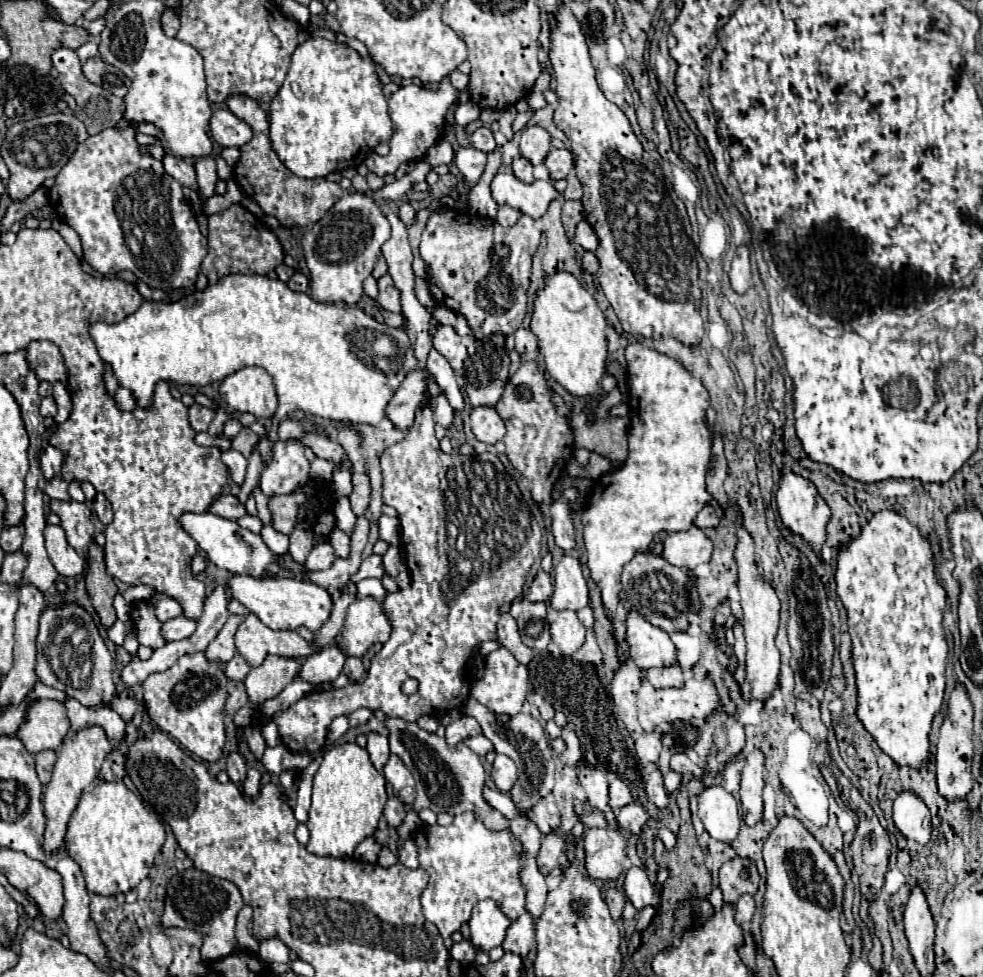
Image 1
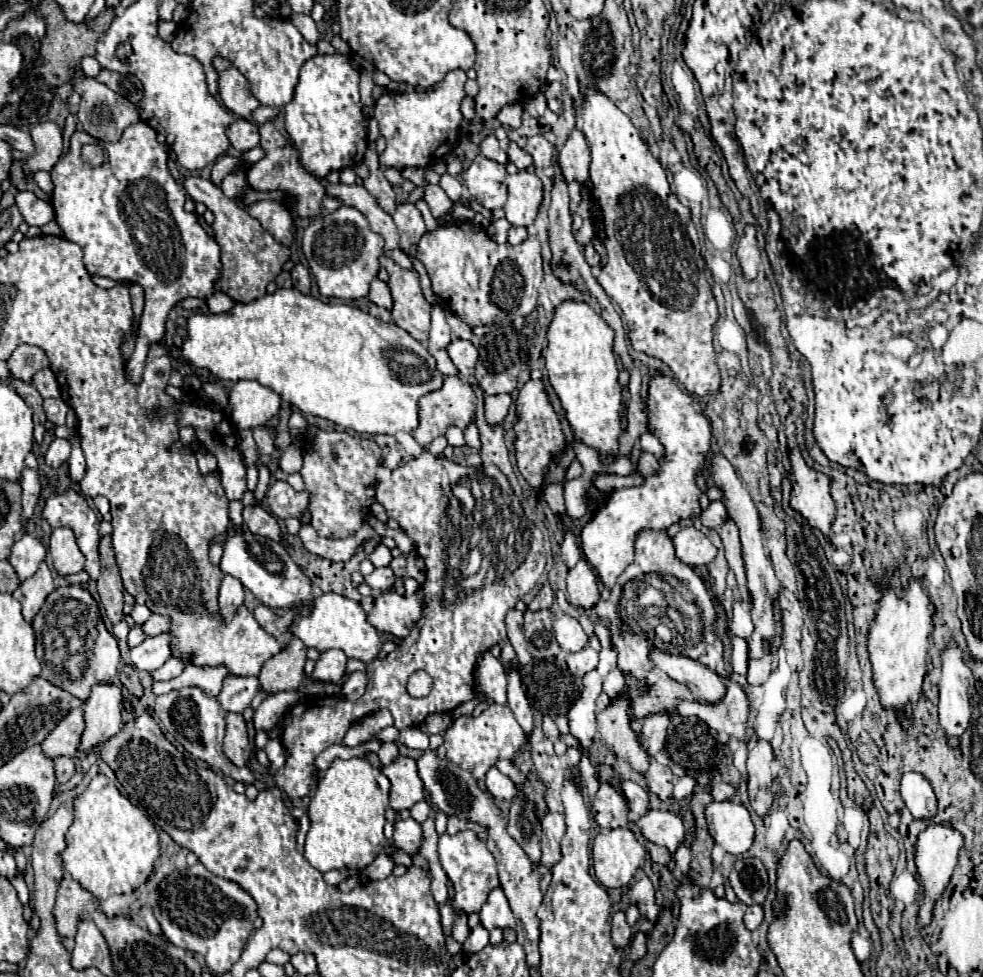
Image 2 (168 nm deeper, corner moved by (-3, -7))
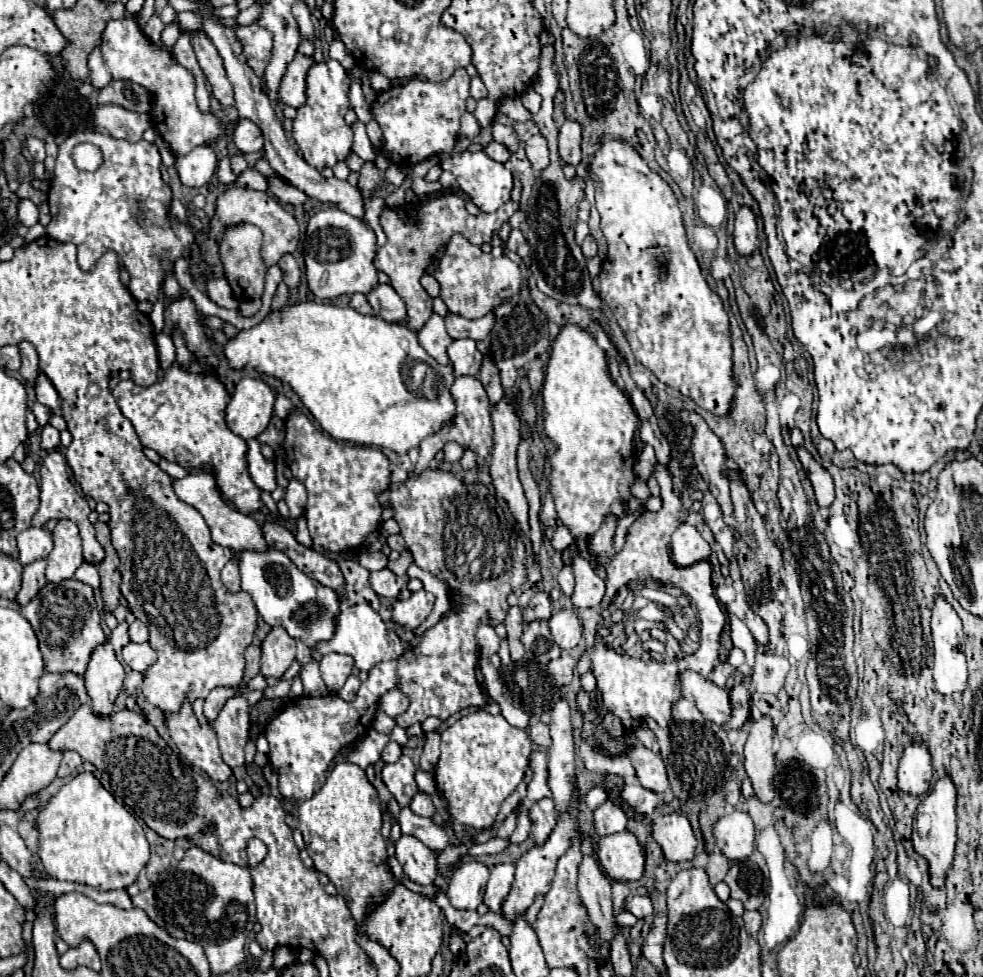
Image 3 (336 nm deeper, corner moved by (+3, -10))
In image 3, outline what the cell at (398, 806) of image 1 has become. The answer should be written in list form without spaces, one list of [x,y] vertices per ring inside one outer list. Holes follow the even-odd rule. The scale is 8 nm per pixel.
[[[401,834],[395,842],[395,856],[403,866],[403,872],[409,880],[417,884],[433,884],[437,876],[437,856],[415,836]]]

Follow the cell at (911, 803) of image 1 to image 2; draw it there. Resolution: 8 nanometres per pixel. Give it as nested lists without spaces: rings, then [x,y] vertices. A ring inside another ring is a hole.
[[[909,771],[901,777],[901,797],[909,811],[917,819],[933,819],[937,813],[937,799],[927,777],[917,771]]]

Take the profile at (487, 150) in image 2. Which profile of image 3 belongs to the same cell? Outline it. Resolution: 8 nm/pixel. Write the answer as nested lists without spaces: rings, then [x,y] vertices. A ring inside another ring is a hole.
[[[489,142],[485,148],[483,148],[483,152],[489,156],[489,158],[493,158],[495,162],[501,162],[501,164],[505,164],[507,160],[509,160],[509,156],[511,156],[511,152],[507,150],[507,148],[503,148],[503,144],[499,144],[499,142]]]

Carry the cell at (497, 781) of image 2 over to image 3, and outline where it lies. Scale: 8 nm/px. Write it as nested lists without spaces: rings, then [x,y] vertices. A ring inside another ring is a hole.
[[[517,804],[517,828],[509,836],[509,840],[515,840],[515,844],[521,844],[531,834],[531,820],[527,810],[527,804]]]

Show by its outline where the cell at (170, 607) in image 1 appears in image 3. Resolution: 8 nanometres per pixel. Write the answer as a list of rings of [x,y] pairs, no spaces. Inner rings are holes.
[[[135,620],[131,626],[129,626],[129,638],[133,642],[147,642],[149,640],[149,630],[147,626],[141,622],[141,620]]]

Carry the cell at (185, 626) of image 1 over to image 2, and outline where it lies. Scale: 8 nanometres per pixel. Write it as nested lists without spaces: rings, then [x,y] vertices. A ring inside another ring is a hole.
[[[161,633],[157,637],[145,637],[145,641],[131,649],[131,663],[139,671],[153,673],[171,657],[171,635]]]

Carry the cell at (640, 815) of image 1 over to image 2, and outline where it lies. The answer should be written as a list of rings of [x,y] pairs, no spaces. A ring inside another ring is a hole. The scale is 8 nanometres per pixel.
[[[649,809],[637,821],[637,827],[645,839],[667,847],[671,853],[671,859],[675,857],[677,847],[683,845],[683,841],[685,841],[685,825],[683,825],[681,817],[675,815],[673,811]]]

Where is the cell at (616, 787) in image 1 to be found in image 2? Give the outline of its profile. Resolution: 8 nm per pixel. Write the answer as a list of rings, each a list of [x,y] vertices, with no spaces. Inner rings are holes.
[[[625,781],[621,787],[623,787],[625,799],[627,799],[629,811],[635,815],[645,815],[649,809],[649,793],[633,781]]]

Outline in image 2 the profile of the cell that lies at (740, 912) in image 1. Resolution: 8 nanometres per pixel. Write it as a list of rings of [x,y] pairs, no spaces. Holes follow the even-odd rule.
[[[749,905],[749,907],[745,907],[745,927],[747,929],[757,929],[759,925],[761,925],[761,921],[763,921],[763,909],[761,909],[761,905]]]

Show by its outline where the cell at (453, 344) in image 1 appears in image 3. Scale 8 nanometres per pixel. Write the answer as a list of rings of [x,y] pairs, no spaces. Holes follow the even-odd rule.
[[[453,340],[447,352],[457,376],[471,376],[479,372],[483,356],[473,340]]]

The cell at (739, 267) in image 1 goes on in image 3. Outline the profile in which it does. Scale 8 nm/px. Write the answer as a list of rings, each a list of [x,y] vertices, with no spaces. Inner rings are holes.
[[[745,206],[735,216],[733,240],[739,256],[751,256],[757,248],[757,222],[753,212]]]

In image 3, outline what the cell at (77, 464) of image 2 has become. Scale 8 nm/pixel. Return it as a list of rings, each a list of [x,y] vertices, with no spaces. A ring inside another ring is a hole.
[[[39,374],[35,392],[37,392],[37,400],[39,400],[41,404],[45,404],[53,414],[59,414],[59,416],[61,416],[61,402],[59,402],[59,396],[57,396],[57,392],[55,392],[55,386],[47,380],[47,376]]]

